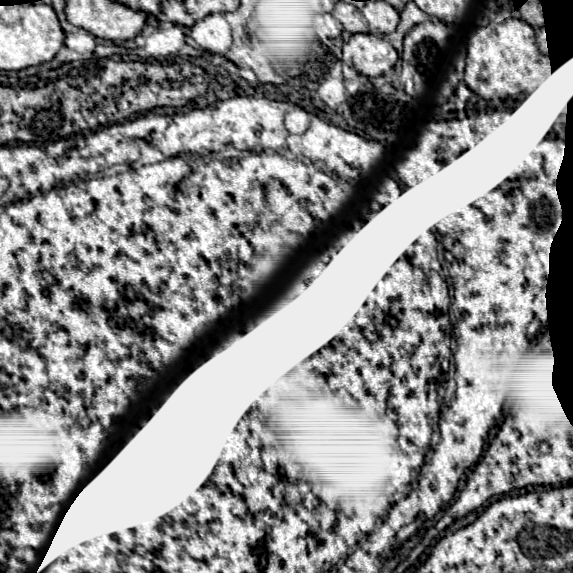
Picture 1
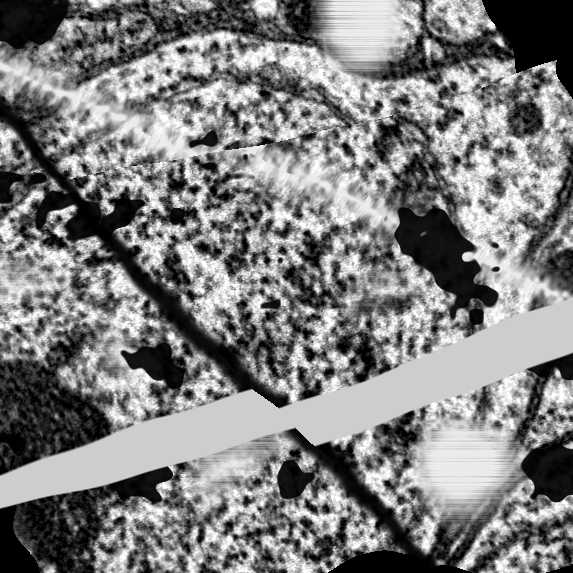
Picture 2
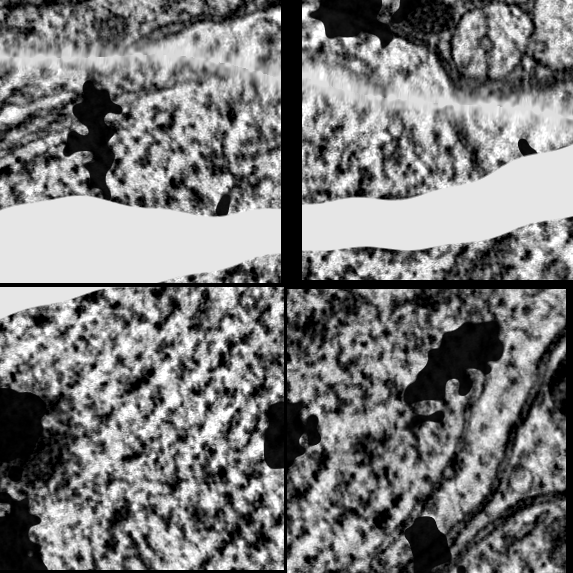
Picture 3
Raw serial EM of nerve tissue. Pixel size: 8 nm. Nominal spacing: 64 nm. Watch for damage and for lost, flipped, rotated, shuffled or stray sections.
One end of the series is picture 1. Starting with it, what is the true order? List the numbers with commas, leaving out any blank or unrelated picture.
1, 2, 3

